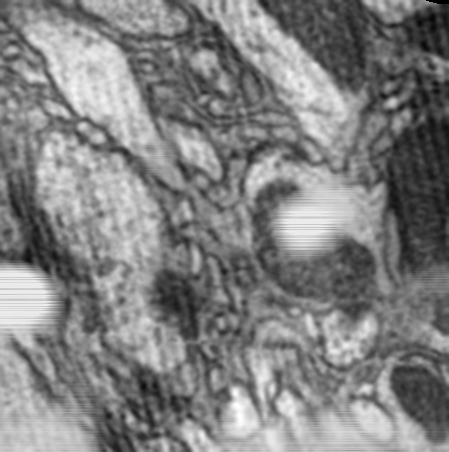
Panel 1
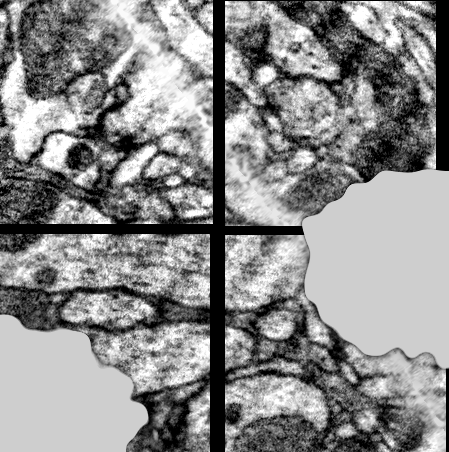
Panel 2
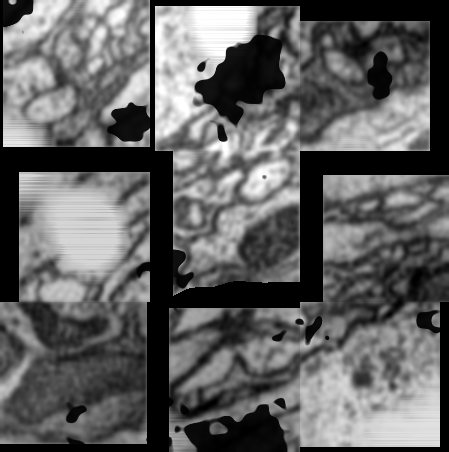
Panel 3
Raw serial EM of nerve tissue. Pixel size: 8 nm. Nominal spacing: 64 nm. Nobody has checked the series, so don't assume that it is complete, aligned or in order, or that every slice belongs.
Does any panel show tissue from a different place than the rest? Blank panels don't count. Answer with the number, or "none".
2

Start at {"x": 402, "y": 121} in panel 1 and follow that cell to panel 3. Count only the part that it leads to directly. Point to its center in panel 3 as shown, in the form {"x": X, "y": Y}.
{"x": 344, "y": 66}

